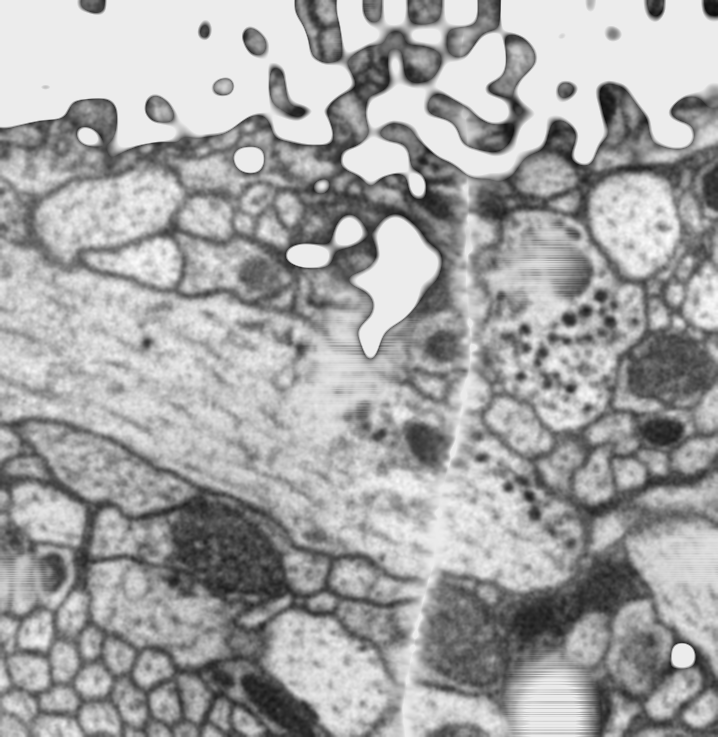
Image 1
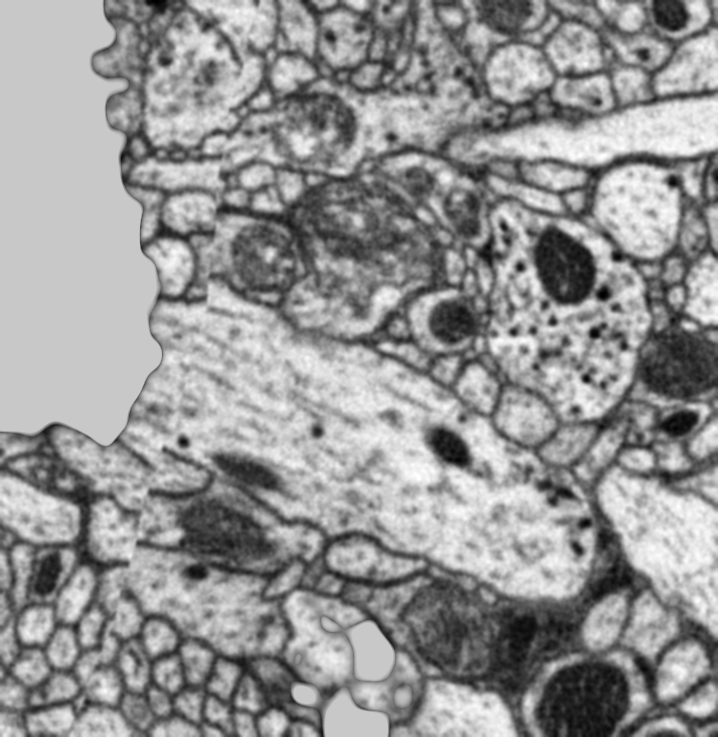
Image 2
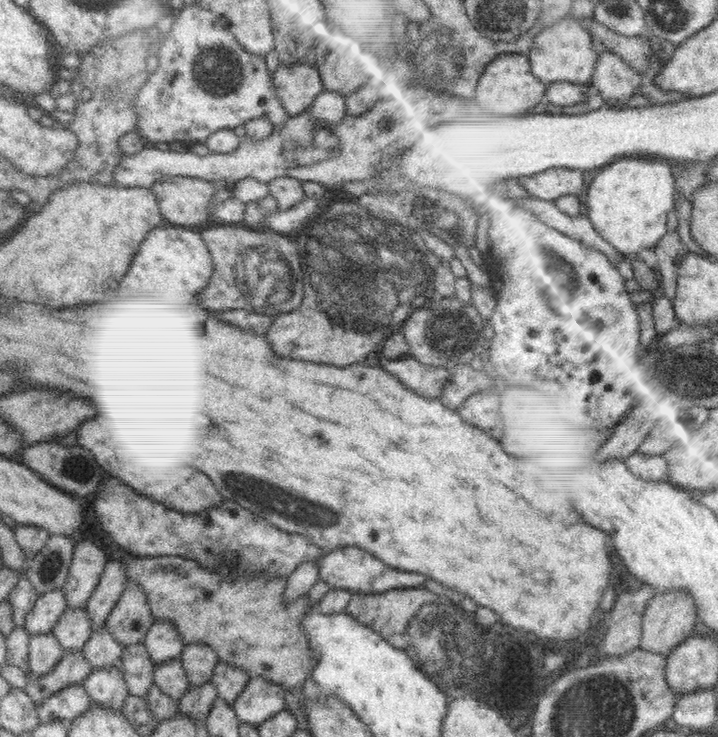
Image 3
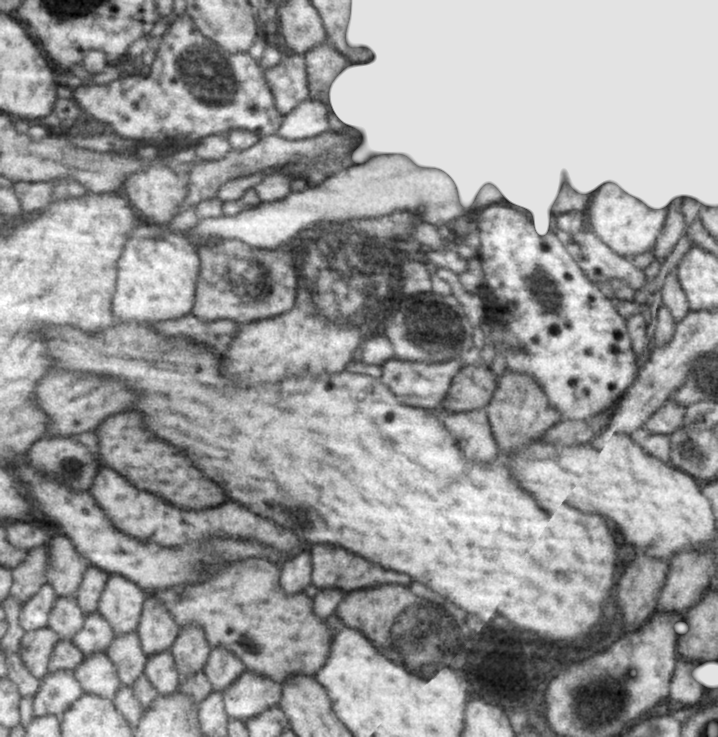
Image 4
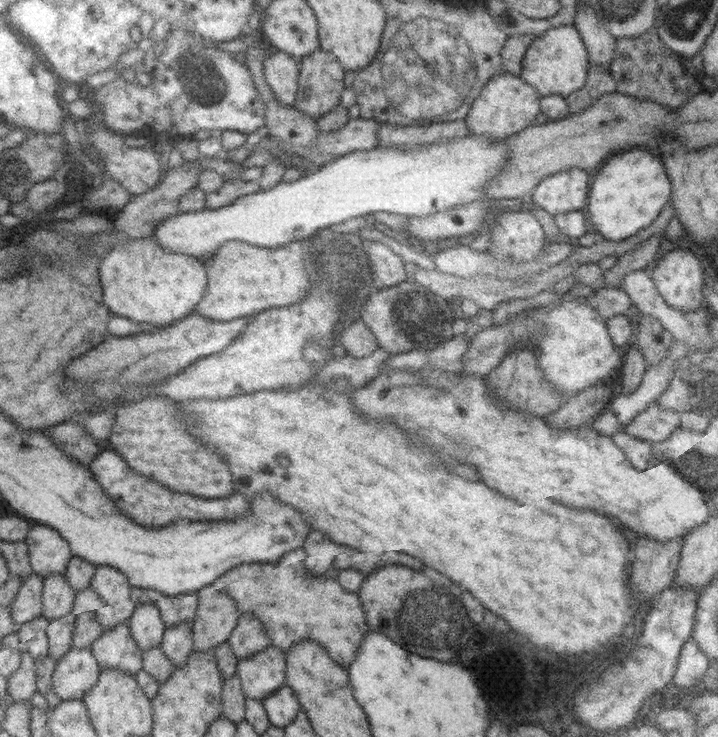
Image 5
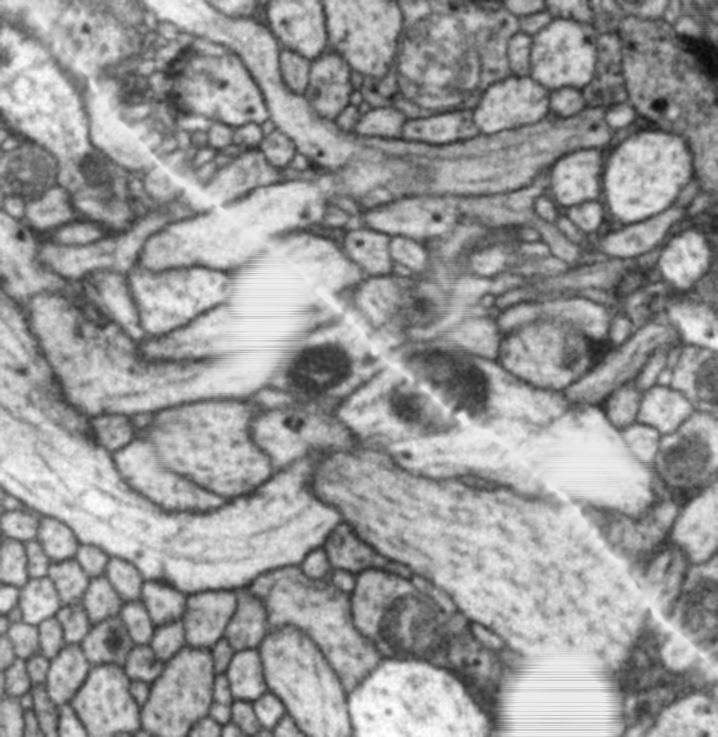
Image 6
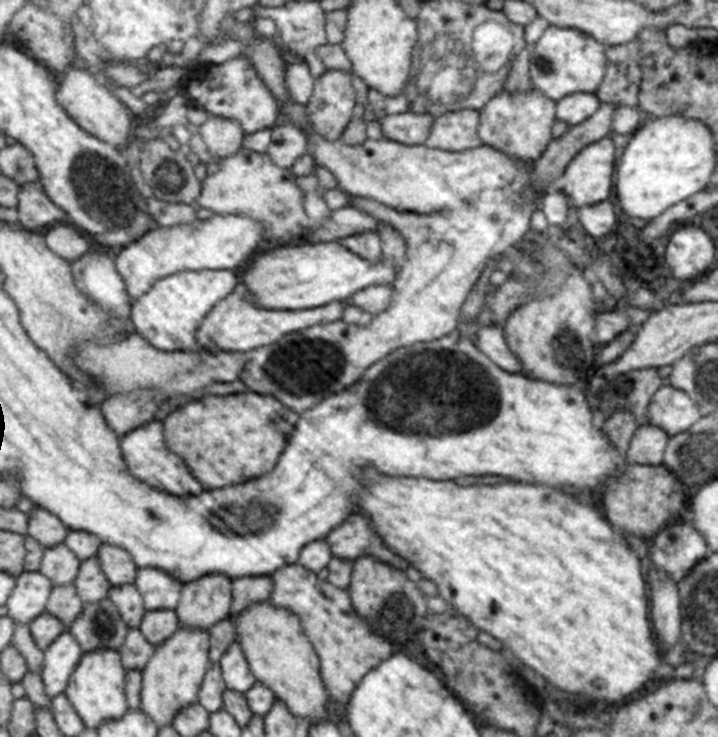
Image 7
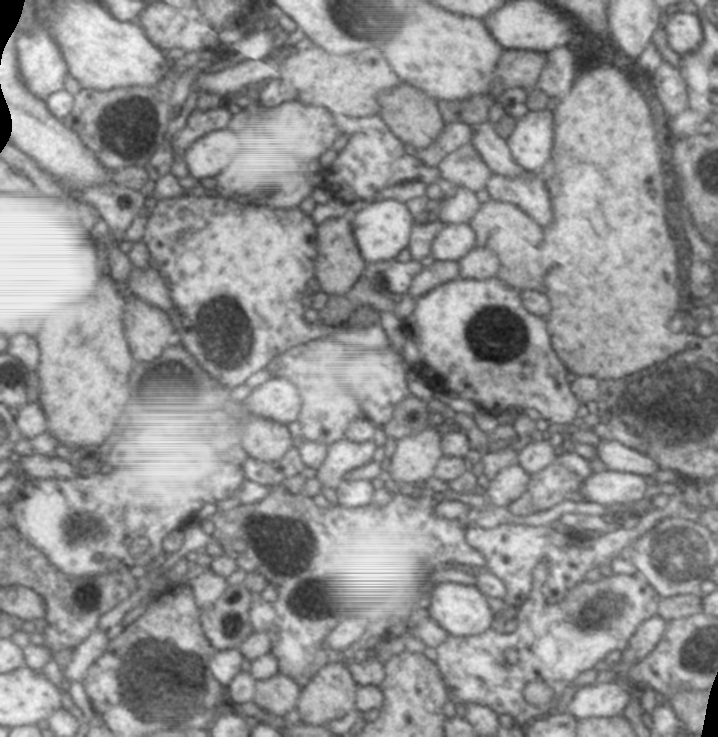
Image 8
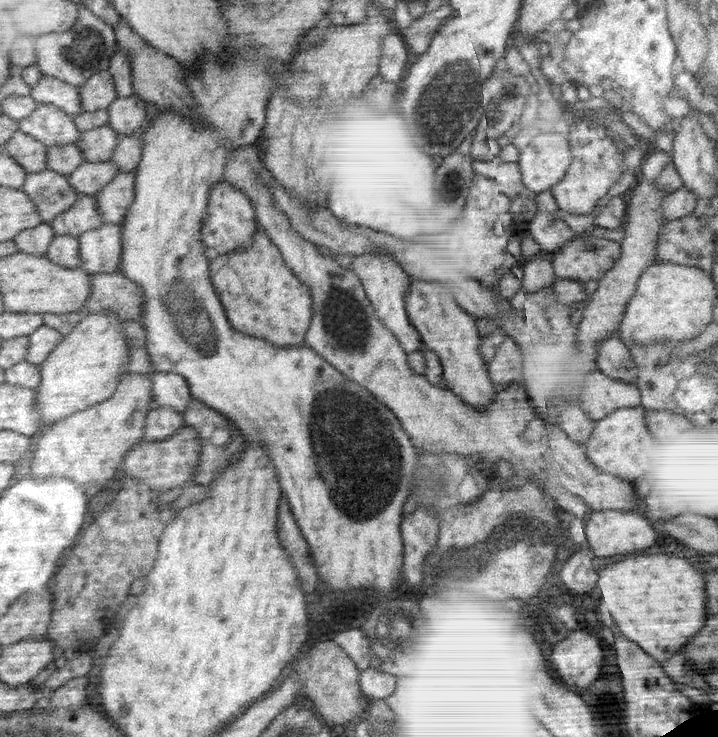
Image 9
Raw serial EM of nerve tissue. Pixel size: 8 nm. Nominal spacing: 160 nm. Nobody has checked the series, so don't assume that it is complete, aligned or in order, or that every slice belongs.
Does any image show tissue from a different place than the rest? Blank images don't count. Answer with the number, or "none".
8

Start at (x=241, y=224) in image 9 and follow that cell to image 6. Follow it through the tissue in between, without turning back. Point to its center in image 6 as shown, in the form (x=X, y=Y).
(x=140, y=463)

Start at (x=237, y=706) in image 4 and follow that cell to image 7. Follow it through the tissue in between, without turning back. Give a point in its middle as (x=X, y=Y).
(x=237, y=670)

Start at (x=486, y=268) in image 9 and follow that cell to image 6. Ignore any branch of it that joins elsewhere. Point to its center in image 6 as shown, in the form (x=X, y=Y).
(x=250, y=171)

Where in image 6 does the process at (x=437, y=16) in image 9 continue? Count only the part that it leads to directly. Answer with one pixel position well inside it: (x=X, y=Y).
(x=52, y=212)

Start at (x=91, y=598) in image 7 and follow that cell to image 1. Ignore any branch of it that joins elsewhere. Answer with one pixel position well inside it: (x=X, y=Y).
(x=94, y=683)

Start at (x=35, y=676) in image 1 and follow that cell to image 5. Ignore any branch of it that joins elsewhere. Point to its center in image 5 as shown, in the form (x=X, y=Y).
(x=61, y=628)

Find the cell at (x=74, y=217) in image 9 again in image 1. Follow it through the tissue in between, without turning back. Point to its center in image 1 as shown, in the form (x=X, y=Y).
(x=132, y=702)

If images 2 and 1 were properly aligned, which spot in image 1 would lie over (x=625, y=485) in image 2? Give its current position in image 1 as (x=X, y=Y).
(x=623, y=488)

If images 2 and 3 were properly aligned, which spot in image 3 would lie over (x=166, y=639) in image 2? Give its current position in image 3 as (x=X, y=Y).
(x=168, y=656)

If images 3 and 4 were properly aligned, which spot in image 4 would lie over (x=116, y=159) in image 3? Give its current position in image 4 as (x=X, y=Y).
(x=106, y=162)

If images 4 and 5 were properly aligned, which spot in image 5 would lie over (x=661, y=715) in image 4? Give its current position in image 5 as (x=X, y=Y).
(x=669, y=720)

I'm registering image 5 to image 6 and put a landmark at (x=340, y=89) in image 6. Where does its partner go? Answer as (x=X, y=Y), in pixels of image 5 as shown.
(x=332, y=98)

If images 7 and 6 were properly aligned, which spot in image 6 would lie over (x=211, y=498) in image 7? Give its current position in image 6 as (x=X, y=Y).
(x=216, y=503)

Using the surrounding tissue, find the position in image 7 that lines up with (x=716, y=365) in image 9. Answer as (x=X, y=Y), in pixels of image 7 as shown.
(x=468, y=25)

